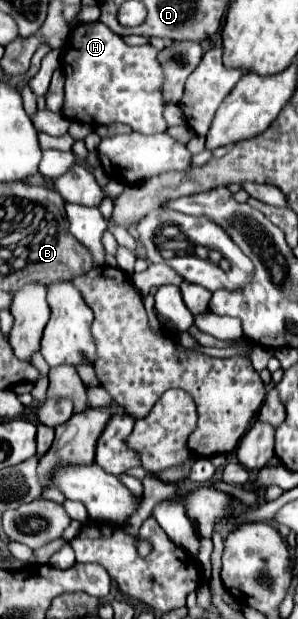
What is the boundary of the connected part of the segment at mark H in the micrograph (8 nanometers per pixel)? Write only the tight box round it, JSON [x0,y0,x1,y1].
[59,21,167,133]

